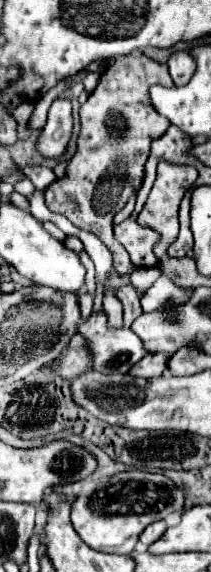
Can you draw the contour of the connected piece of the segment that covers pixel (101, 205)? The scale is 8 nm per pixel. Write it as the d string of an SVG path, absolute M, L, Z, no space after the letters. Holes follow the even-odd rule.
M141 52L115 58L111 68L101 74L101 80L89 100L79 108L79 138L77 152L67 164L63 178L57 178L45 190L47 208L65 218L73 218L75 226L93 232L113 254L113 266L121 276L139 270L129 262L123 246L113 236L113 216L125 206L133 190L137 190L145 176L145 162L149 146L155 138L171 126L167 118L159 116L149 102L149 86L173 86L167 64L159 64ZM121 246L121 248L119 248Z

